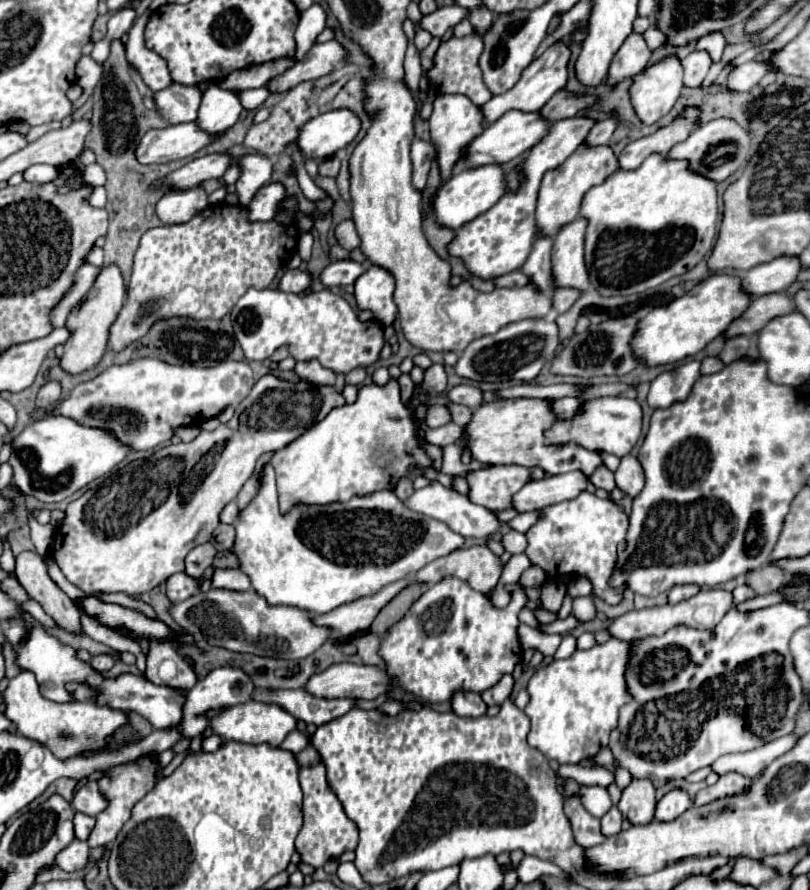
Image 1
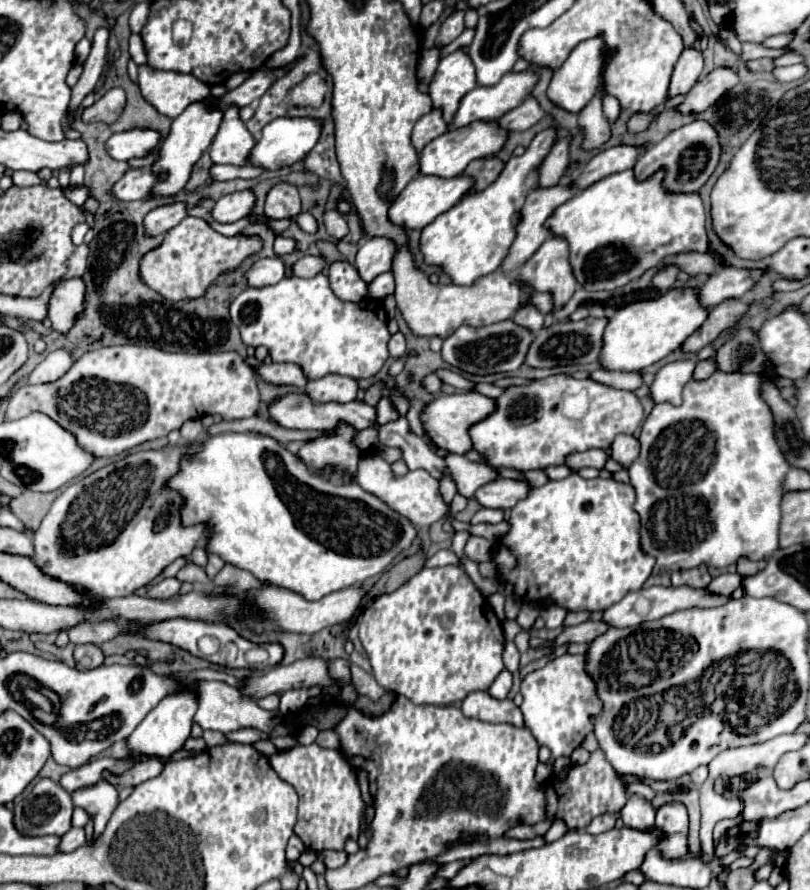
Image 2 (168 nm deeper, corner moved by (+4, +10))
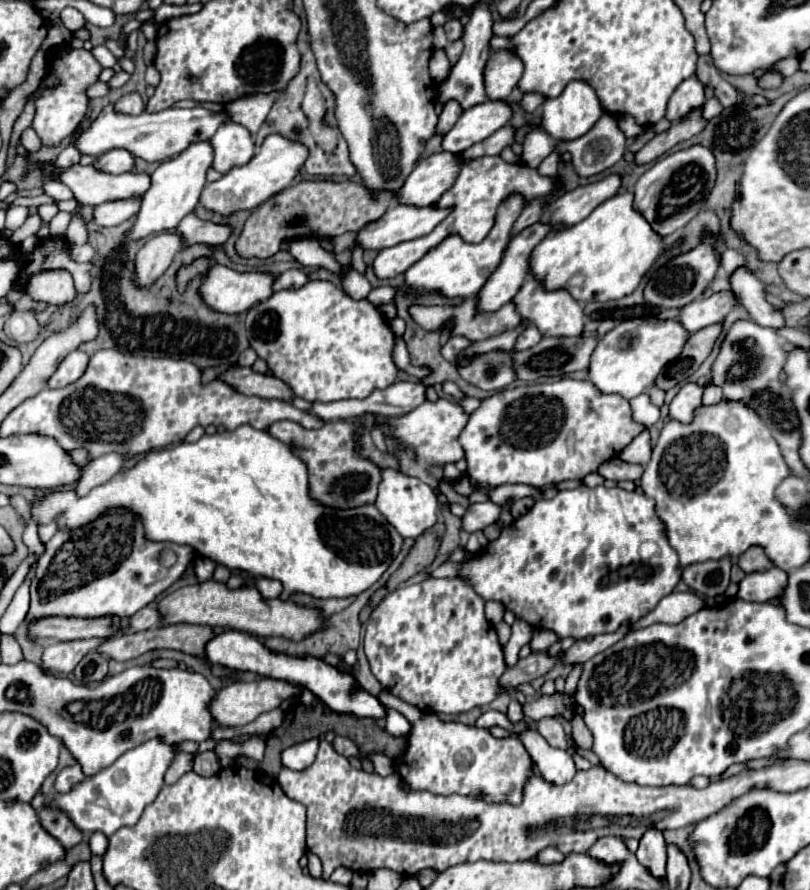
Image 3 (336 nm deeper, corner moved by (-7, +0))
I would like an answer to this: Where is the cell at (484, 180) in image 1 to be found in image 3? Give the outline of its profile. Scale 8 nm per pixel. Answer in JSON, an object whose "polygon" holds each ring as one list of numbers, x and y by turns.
{"polygon":[[394,204,382,218,358,230,354,242,362,250,384,250,430,234,448,216,448,212,450,210,438,210,434,206,416,208]]}

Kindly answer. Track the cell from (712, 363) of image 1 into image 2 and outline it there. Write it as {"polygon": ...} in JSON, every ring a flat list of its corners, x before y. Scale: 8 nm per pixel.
{"polygon":[[699,360,695,366,695,378,709,378,715,372,715,362,713,360]]}

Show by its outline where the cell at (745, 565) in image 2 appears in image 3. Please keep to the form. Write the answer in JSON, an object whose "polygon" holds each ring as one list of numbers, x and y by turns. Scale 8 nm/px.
{"polygon":[[750,546,750,550,742,552,740,554,740,560,738,560,738,566,750,574,750,572,766,572,770,570,774,564,770,562,770,558,766,558,764,550,760,546]]}

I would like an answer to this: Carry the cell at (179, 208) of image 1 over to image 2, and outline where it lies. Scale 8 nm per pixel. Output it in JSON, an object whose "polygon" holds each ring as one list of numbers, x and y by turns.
{"polygon":[[169,202,153,208,145,216,145,230,147,234,163,234,171,228,175,228,183,218,187,216,187,204,185,202]]}

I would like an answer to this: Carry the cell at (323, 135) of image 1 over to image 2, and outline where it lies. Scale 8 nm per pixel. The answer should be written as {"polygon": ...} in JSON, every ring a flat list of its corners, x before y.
{"polygon":[[277,118,273,122,269,122,263,130,261,136,257,140,257,146,251,152,251,164,261,166,265,170,279,170,283,166,291,166,297,160,303,160,307,156,307,152,311,152,311,148,317,144,317,140,321,138,321,120,317,118]]}

